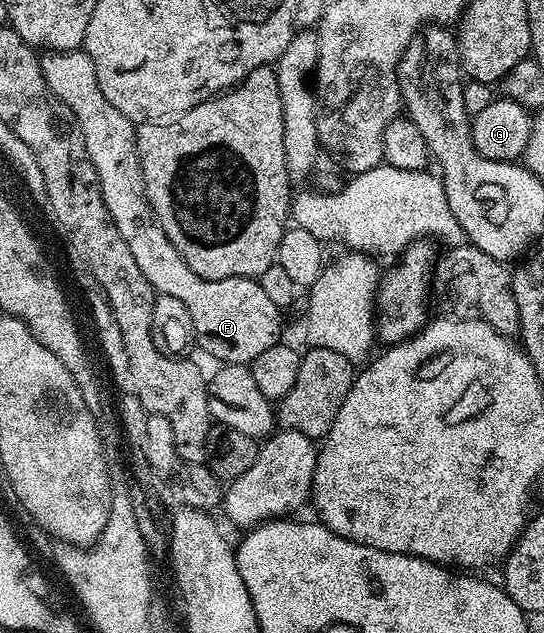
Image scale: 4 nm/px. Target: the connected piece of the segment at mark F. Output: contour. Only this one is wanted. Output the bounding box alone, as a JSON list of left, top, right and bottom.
[40,50,283,365]

